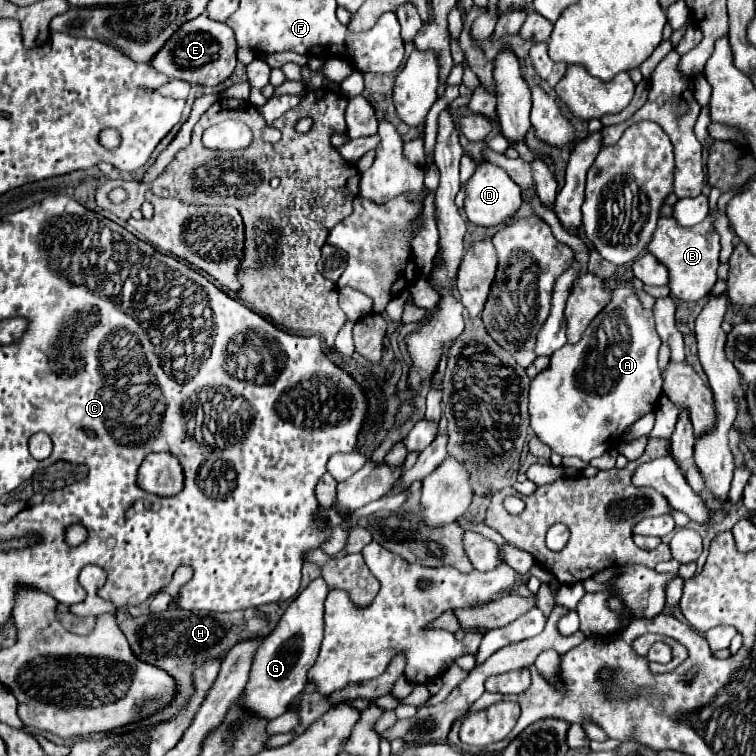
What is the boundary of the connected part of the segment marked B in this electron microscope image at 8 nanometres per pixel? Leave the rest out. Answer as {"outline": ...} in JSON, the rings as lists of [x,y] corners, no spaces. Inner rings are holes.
{"outline":[[[708,215],[702,223],[694,227],[682,227],[672,217],[660,217],[648,251],[668,267],[670,293],[680,301],[698,301],[706,297],[714,287],[720,253],[720,235],[714,227],[712,215]]]}

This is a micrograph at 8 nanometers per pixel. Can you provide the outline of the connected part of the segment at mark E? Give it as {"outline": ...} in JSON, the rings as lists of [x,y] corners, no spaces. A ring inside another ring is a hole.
{"outline":[[[202,13],[200,17],[184,23],[172,35],[172,41],[168,41],[168,45],[156,53],[156,57],[150,61],[150,67],[168,75],[170,79],[182,79],[192,85],[220,85],[232,75],[236,67],[234,61],[238,45],[234,45],[234,41],[234,31],[228,25],[216,23],[206,13]]]}

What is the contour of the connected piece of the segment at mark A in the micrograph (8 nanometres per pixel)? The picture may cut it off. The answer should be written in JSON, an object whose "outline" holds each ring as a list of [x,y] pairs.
{"outline":[[[612,273],[604,277],[604,285],[610,289],[610,303],[598,313],[588,325],[582,339],[574,345],[564,345],[552,353],[550,365],[540,371],[530,383],[530,427],[536,437],[546,443],[554,453],[566,457],[574,455],[582,461],[604,455],[614,449],[624,431],[638,421],[642,415],[656,411],[658,397],[662,393],[662,375],[658,369],[658,347],[660,337],[652,321],[652,311],[644,309],[638,301],[632,281],[622,273]]]}

